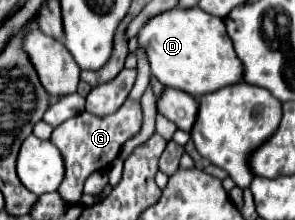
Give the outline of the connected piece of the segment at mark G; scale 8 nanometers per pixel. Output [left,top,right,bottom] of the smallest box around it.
[50,99,142,203]

